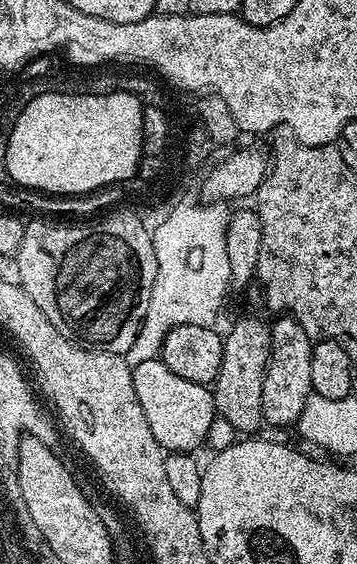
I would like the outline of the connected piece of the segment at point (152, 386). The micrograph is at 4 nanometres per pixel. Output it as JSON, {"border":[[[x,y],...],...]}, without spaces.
{"border":[[[159,357],[143,360],[142,363],[132,367],[132,380],[138,404],[146,414],[146,424],[154,434],[154,440],[168,452],[192,452],[195,446],[212,430],[212,421],[217,421],[216,406],[212,399],[212,390],[202,384],[194,384],[194,380],[182,380],[182,376],[174,376],[170,368],[161,362]]]}

